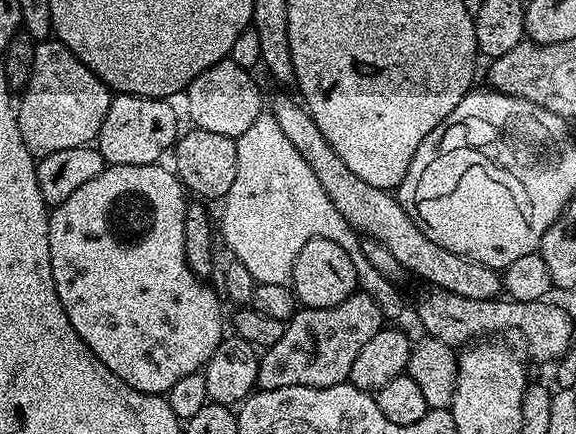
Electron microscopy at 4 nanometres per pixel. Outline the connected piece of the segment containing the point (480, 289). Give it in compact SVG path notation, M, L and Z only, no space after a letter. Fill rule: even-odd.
M278 95L274 99L274 104L269 104L269 114L273 115L276 125L280 125L284 137L292 141L292 146L308 165L312 165L312 173L316 173L316 178L320 181L320 186L324 188L324 193L328 193L328 201L336 205L340 217L348 221L348 225L358 232L359 236L374 239L407 272L410 271L418 279L423 279L426 285L438 287L448 293L456 293L460 297L472 297L472 301L484 301L485 299L496 299L503 294L502 276L497 270L483 263L475 263L473 259L465 259L460 253L452 253L436 241L432 241L404 213L404 209L398 204L397 198L385 187L373 187L368 185L328 145L328 141L320 133L316 121L310 116L309 111L297 98L290 95ZM295 99L295 100L294 100Z

